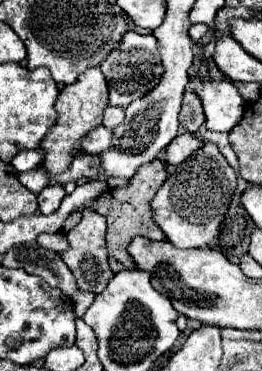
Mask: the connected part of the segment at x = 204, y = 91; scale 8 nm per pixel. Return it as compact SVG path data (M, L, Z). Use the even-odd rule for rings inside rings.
M200 81L194 83L198 97L204 105L206 129L230 131L244 115L244 99L230 81Z

